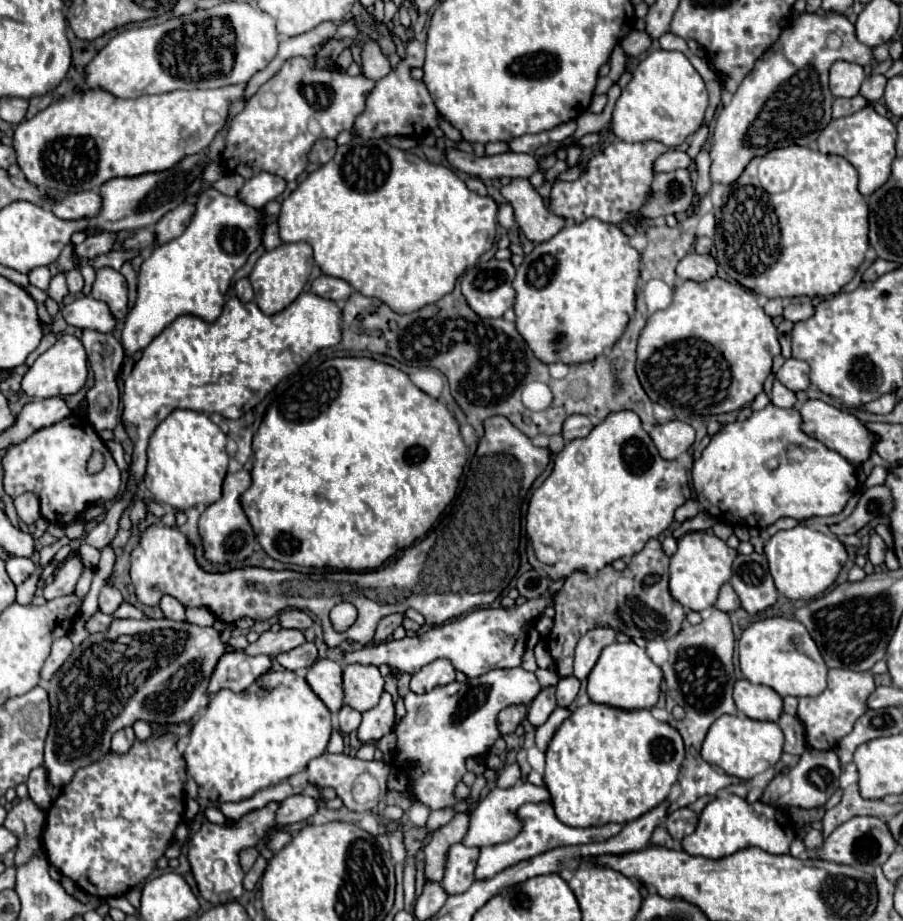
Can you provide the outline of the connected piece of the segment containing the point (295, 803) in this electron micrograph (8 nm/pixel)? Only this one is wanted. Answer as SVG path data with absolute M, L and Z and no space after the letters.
M291 795L281 803L277 811L277 823L279 827L285 827L305 821L317 813L317 807L319 807L317 801L309 795Z

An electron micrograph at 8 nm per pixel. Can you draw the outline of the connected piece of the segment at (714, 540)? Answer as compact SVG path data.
M693 531L685 533L679 539L679 549L671 557L669 565L669 591L671 595L691 611L705 611L715 605L717 593L725 581L731 577L731 563L737 557L737 551L727 547L725 541L707 533L707 531Z

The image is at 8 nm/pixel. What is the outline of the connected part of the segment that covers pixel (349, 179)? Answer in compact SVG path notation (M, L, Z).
M353 137L349 143L339 145L335 157L321 165L319 169L315 169L313 173L307 175L305 181L301 181L297 185L297 189L285 197L281 201L281 213L277 217L277 225L279 225L279 237L283 243L293 243L293 241L305 241L313 247L315 251L315 261L317 267L331 277L339 277L345 279L347 283L351 283L351 287L359 293L363 293L365 297L375 297L383 303L387 303L395 313L413 313L415 309L423 309L423 305L431 305L435 301L439 301L441 297L445 297L447 293L451 293L455 281L459 275L463 275L463 271L467 267L473 267L477 263L477 259L491 249L493 241L495 241L495 215L497 215L497 203L491 197L481 197L475 191L471 191L465 181L461 181L449 167L443 165L433 165L421 159L407 159L409 155L401 149L393 149L389 147L387 141L383 139L365 139L365 137Z

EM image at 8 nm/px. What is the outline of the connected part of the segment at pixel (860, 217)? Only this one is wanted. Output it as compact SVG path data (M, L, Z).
M790 145L753 158L739 181L729 187L727 201L721 209L713 239L719 267L743 287L765 297L839 293L853 279L869 249L869 210L865 197L857 189L857 181L859 173L847 159L823 155L809 147Z

